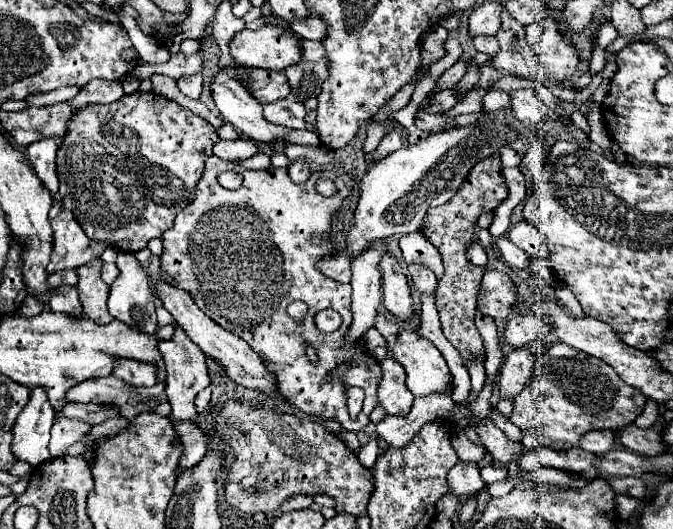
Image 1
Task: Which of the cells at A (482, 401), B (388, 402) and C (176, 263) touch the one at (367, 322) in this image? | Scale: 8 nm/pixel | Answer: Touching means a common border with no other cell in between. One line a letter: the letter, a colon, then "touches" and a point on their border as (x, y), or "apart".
A: apart
B: apart
C: touches (351, 318)

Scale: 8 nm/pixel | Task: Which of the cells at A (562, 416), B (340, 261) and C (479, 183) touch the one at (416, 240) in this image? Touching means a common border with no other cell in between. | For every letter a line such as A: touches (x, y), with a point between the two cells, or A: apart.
A: apart
B: apart
C: touches (437, 252)

